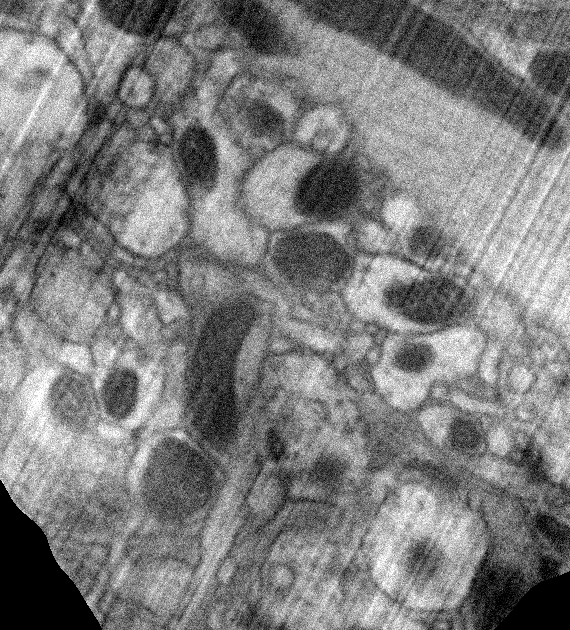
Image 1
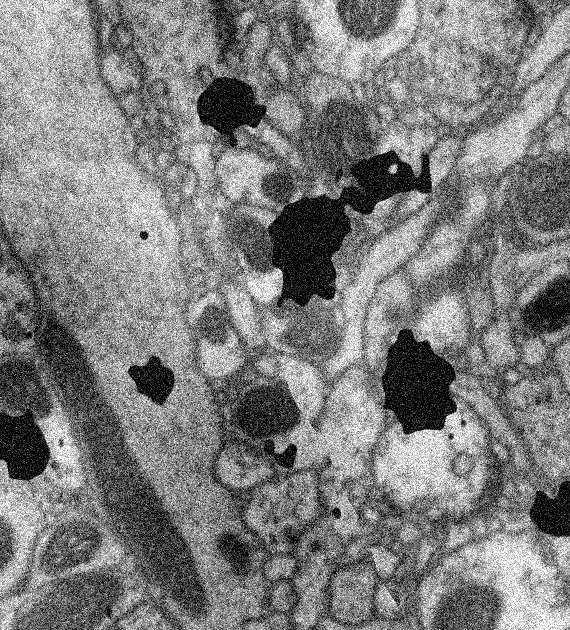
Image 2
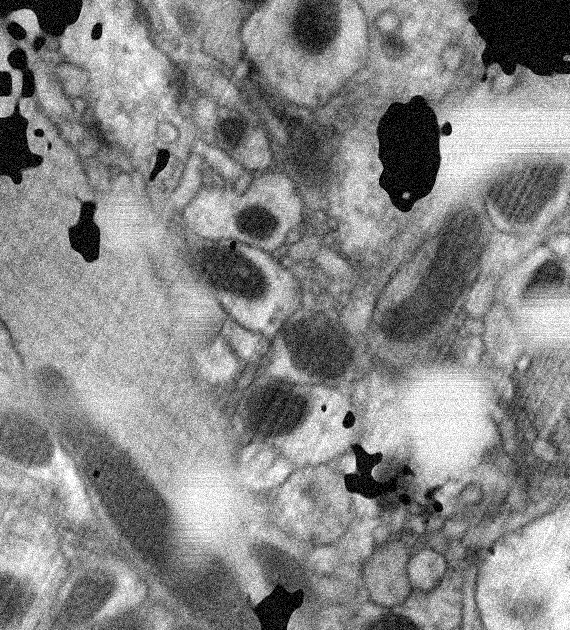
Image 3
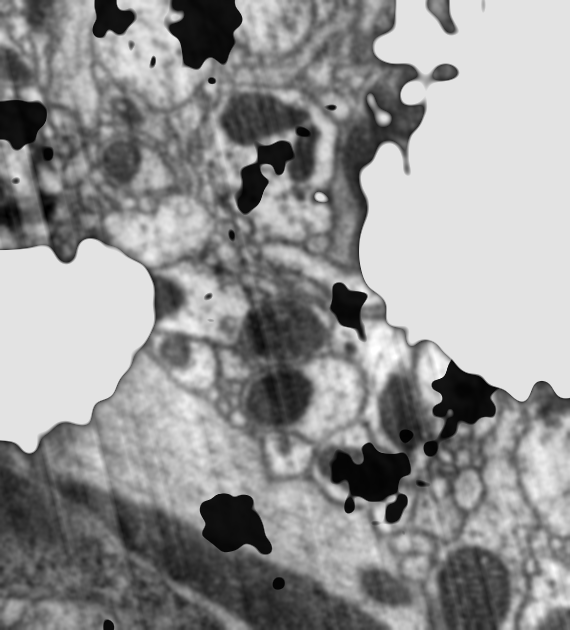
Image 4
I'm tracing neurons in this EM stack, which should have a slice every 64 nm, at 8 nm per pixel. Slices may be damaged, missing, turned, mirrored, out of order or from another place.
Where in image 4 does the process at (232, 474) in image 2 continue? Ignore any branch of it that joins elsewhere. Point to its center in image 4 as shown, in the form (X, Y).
(287, 456)

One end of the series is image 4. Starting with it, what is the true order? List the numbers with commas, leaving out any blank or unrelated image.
4, 1, 3, 2

